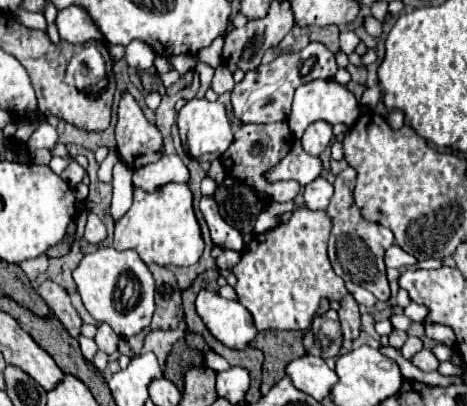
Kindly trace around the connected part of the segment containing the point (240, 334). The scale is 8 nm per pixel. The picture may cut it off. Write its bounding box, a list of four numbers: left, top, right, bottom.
[194,290,256,350]

